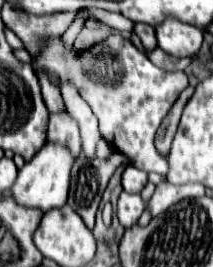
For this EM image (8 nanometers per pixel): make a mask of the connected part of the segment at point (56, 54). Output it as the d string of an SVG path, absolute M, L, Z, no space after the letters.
M118 32L96 44L96 56L78 56L74 50L68 50L66 54L62 38L50 40L50 44L42 44L42 52L32 60L32 64L42 64L42 68L46 68L46 72L50 72L58 82L62 78L70 78L72 84L78 84L80 72L78 92L96 114L102 138L112 148L126 154L137 168L166 175L168 161L154 148L154 136L180 92L188 86L188 76L184 72L160 70L144 52L140 52L130 40L124 40Z

